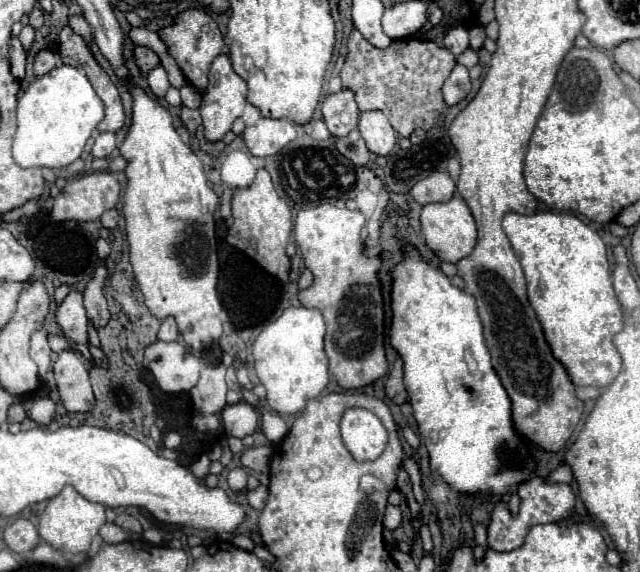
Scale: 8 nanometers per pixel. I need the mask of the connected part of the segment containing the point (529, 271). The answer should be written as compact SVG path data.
M511 212L503 218L503 230L523 266L529 302L545 328L553 356L565 364L575 386L609 386L621 370L613 336L623 328L623 310L611 284L607 248L601 236L567 212L531 216Z

